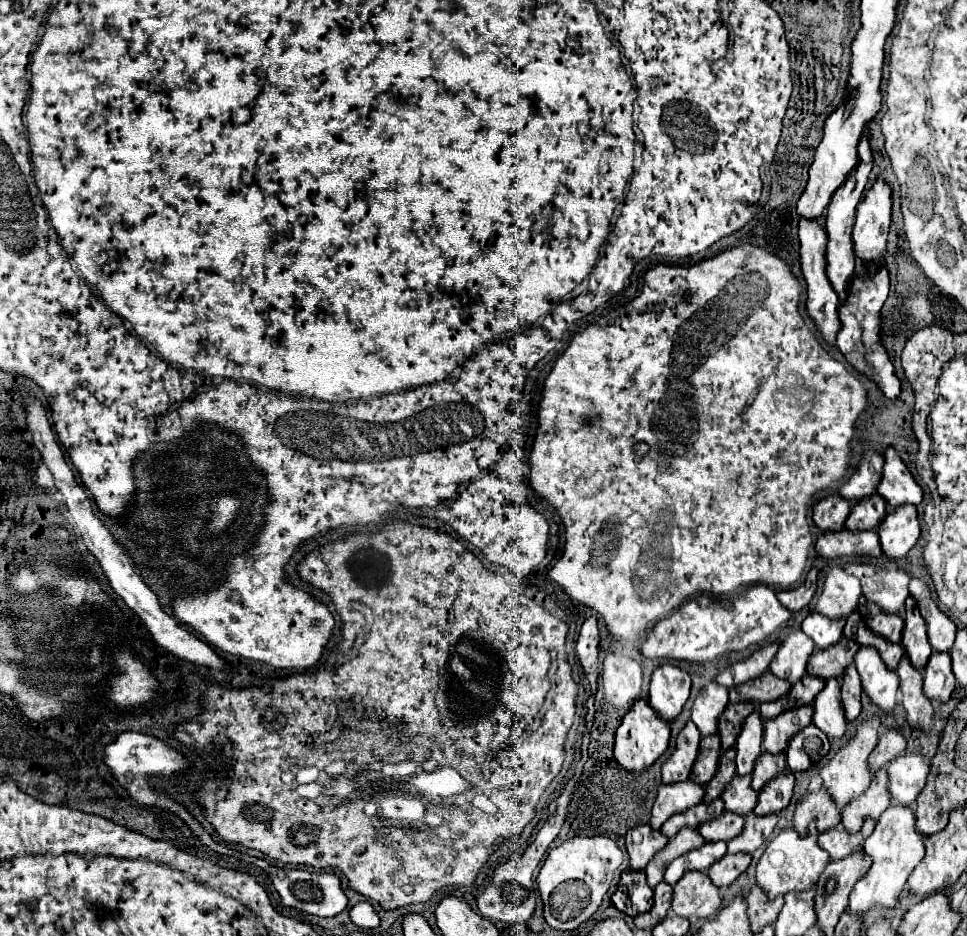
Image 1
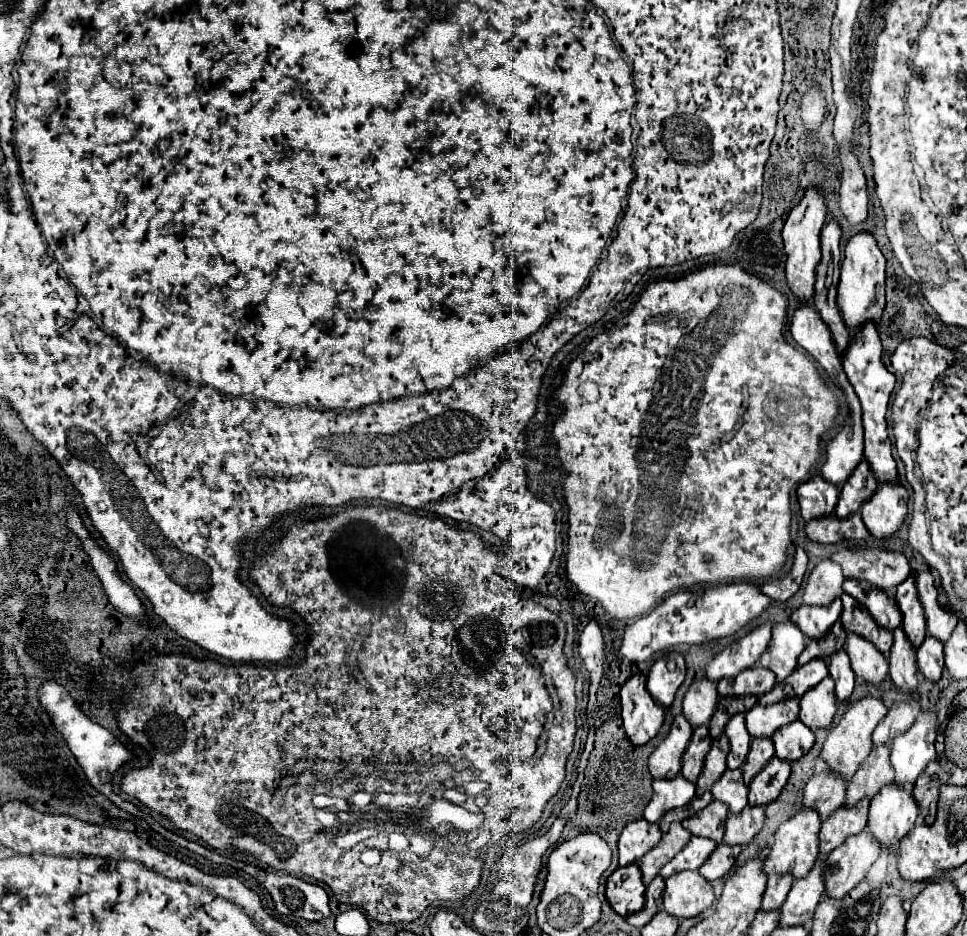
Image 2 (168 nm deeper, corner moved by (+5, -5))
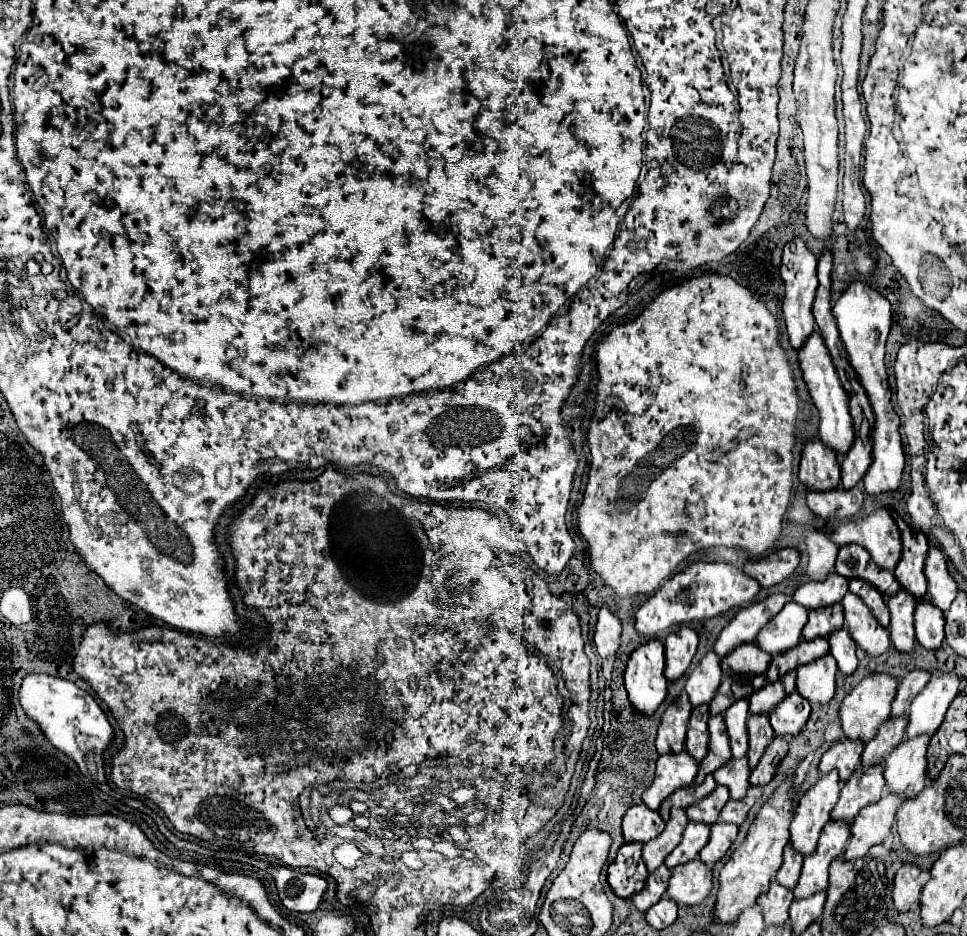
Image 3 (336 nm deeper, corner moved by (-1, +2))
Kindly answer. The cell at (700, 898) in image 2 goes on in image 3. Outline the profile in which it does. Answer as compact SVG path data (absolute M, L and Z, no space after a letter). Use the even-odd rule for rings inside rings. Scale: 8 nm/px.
M693 859L685 865L677 865L671 871L667 893L679 905L697 905L701 903L713 887L711 867L701 859Z

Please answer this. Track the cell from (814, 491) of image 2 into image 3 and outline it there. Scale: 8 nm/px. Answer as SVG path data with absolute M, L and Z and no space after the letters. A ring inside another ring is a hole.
M819 439L807 441L801 451L799 479L805 487L817 487L817 491L837 487L841 481L837 451L827 447Z

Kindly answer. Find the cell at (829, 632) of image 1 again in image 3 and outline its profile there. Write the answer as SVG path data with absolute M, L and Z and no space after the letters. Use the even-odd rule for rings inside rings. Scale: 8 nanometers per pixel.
M829 573L823 581L809 581L803 583L795 595L793 601L801 603L807 609L817 609L817 607L829 607L829 603L839 603L843 595L849 591L847 579L843 579L837 573Z

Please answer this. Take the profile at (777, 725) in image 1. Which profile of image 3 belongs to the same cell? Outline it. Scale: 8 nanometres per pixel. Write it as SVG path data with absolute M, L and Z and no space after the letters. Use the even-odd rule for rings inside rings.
M787 671L777 683L767 683L749 697L749 713L769 713L791 691L795 691L795 671Z

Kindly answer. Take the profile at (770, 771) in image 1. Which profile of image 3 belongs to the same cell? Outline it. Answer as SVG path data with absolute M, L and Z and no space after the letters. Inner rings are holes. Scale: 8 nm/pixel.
M749 715L747 719L747 733L749 733L749 751L747 751L747 761L749 761L749 767L753 769L765 747L771 743L773 739L773 727L769 723L769 715Z

